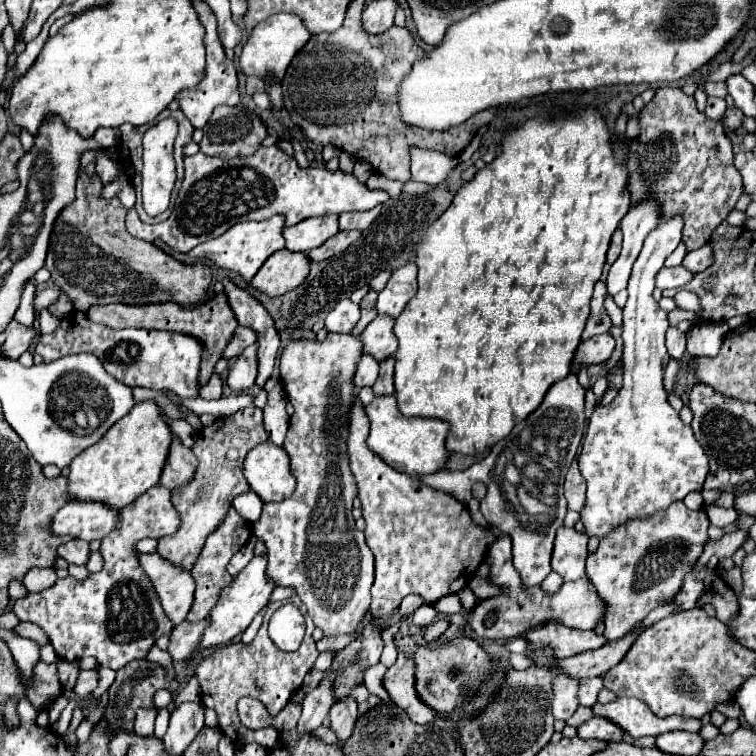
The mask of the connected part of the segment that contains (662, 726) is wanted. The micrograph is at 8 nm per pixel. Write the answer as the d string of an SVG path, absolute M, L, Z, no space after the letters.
M615 699L613 703L593 705L593 715L605 717L611 723L617 723L623 731L627 731L631 737L645 737L645 735L661 735L667 731L691 731L697 733L701 729L699 719L687 719L687 717L665 717L657 719L645 703L637 699Z

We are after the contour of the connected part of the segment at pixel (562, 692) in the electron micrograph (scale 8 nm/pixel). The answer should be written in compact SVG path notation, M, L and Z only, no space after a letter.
M563 673L557 675L557 679L553 681L553 691L555 691L553 715L555 715L555 719L569 719L575 713L575 709L579 707L577 689L579 689L579 683L575 679L569 679Z

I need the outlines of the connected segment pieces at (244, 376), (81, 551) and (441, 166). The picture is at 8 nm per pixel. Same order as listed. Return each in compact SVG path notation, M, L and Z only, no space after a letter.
M251 345L237 359L231 361L227 385L233 391L247 391L249 387L255 385L255 377L257 377L257 345Z
M71 539L59 547L59 557L63 557L73 565L87 565L89 553L91 553L89 541L83 541L83 539Z
M413 149L411 151L411 181L437 185L441 183L455 167L459 159L449 159L439 151Z

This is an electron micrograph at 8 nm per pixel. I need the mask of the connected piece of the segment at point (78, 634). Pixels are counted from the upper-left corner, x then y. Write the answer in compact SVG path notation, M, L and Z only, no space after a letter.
M163 485L151 487L145 495L129 503L119 513L117 527L101 541L105 567L85 581L73 577L57 579L57 583L41 593L31 593L15 601L15 615L21 621L39 625L53 645L55 653L65 661L95 657L99 665L121 669L129 661L145 659L157 637L169 635L173 625L157 601L151 579L137 563L137 537L173 535L179 515L171 505L171 491Z

